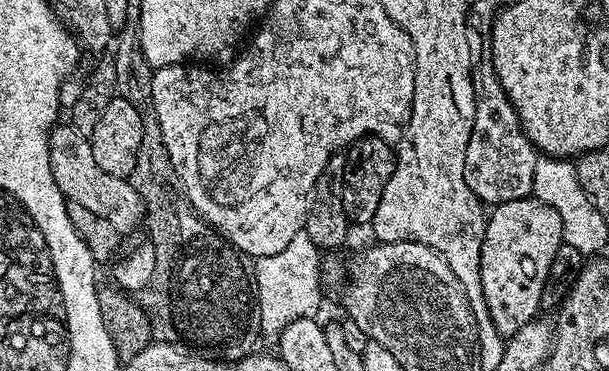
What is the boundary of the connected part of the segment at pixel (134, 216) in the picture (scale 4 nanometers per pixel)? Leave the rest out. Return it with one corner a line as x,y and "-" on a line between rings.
58,122
50,131
48,150
52,178
56,178
56,186
60,186
62,195
67,201
80,202
80,206
92,210
92,214
100,214
100,218
107,220
111,226
116,226
120,234
126,234
137,224
139,227
143,223
142,195
137,192
129,179
121,180
100,170
100,165
96,163
96,158
92,154
90,137
76,131
69,122

